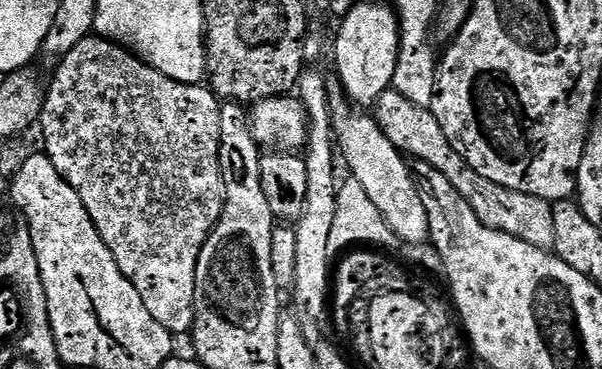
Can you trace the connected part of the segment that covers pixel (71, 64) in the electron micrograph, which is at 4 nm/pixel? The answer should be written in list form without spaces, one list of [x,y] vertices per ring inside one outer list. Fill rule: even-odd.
[[[90,35],[84,37],[71,51],[60,58],[57,74],[53,77],[53,82],[48,82],[45,94],[45,106],[41,112],[39,130],[45,136],[44,152],[55,163],[59,175],[70,187],[83,199],[83,207],[87,207],[87,215],[95,223],[103,243],[111,251],[115,263],[119,263],[119,271],[131,279],[135,291],[139,291],[139,299],[143,299],[143,307],[151,311],[151,319],[156,319],[158,323],[163,323],[167,331],[174,335],[180,333],[188,334],[193,327],[195,319],[195,271],[196,264],[199,263],[200,252],[207,243],[211,231],[219,223],[221,212],[225,203],[225,184],[223,183],[223,171],[219,163],[219,115],[221,114],[222,102],[216,92],[204,84],[188,85],[179,83],[175,79],[167,79],[159,71],[142,61],[136,53],[118,45],[115,41],[107,41],[104,37]]]

